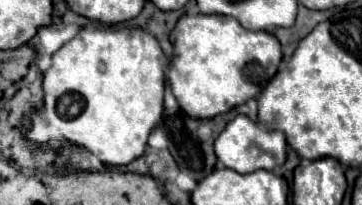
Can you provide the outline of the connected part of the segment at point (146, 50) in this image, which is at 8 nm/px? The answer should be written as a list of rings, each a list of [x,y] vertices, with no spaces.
[[[81,29],[69,43],[65,43],[55,55],[51,67],[43,75],[43,111],[33,115],[33,127],[29,139],[33,145],[47,143],[55,149],[63,141],[71,145],[87,147],[95,157],[109,165],[127,165],[141,157],[147,145],[147,137],[163,115],[163,91],[165,91],[165,55],[155,37],[141,29]]]

